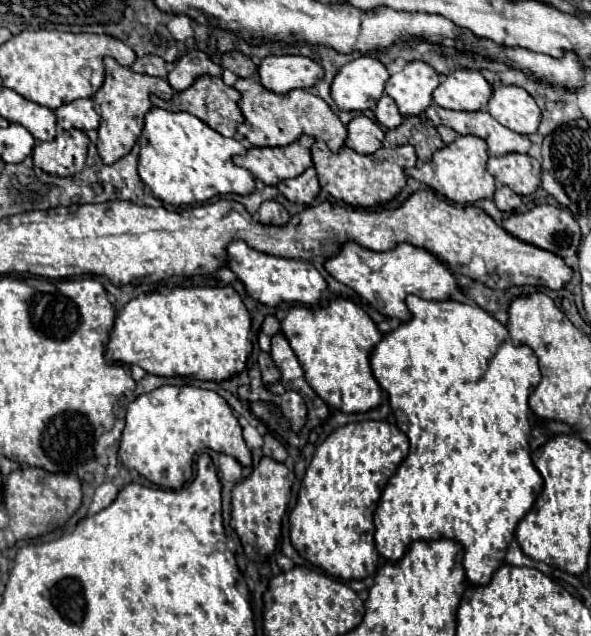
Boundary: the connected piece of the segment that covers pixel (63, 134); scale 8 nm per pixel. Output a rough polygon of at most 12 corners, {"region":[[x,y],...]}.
{"region":[[79,129],[37,141],[33,163],[71,177],[85,167],[89,137]]}

